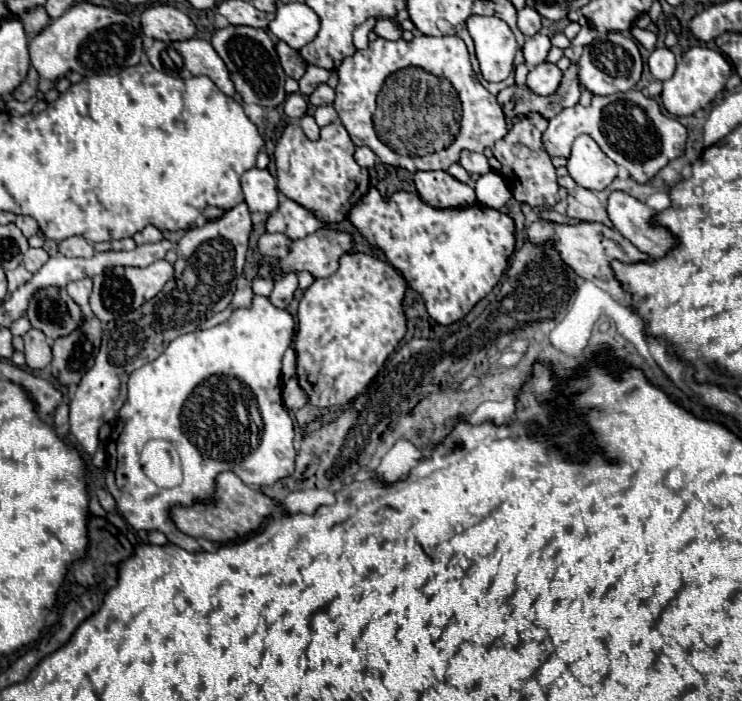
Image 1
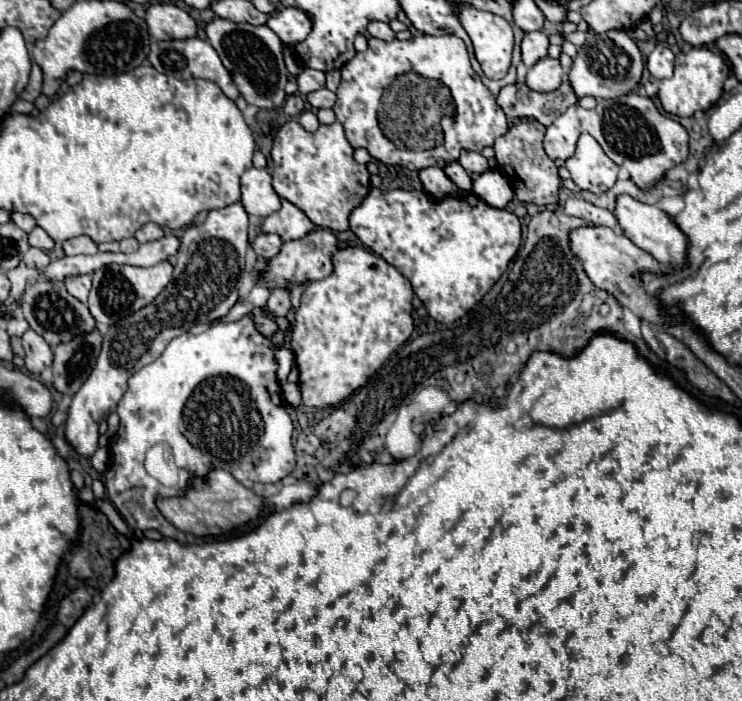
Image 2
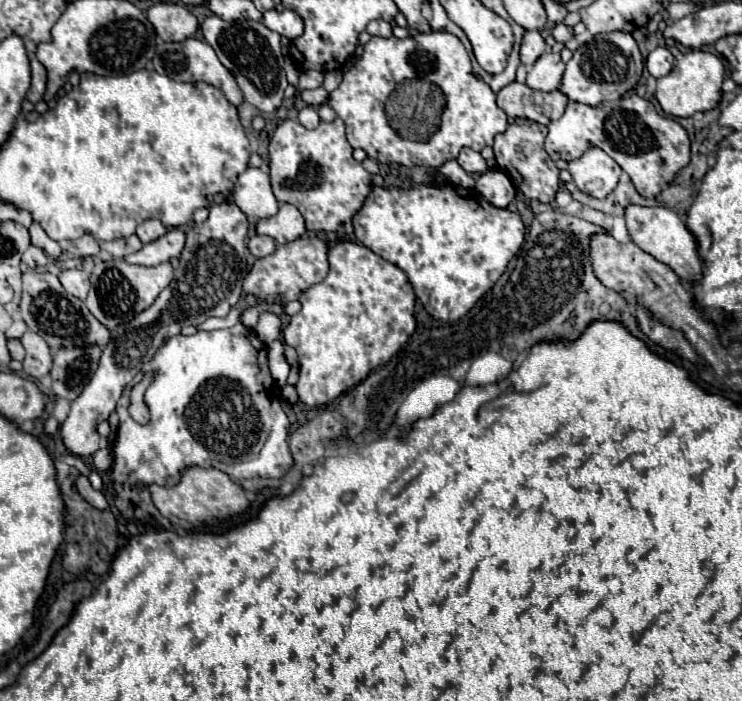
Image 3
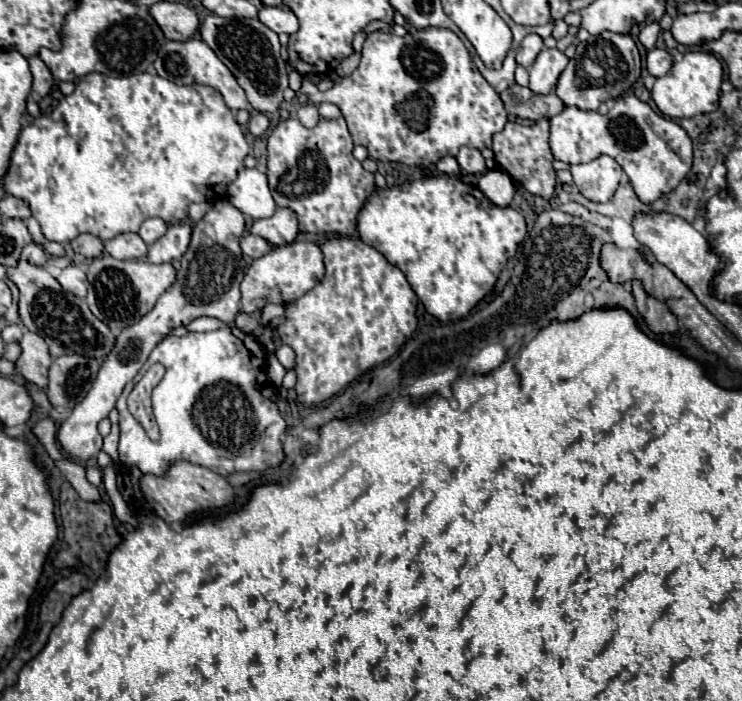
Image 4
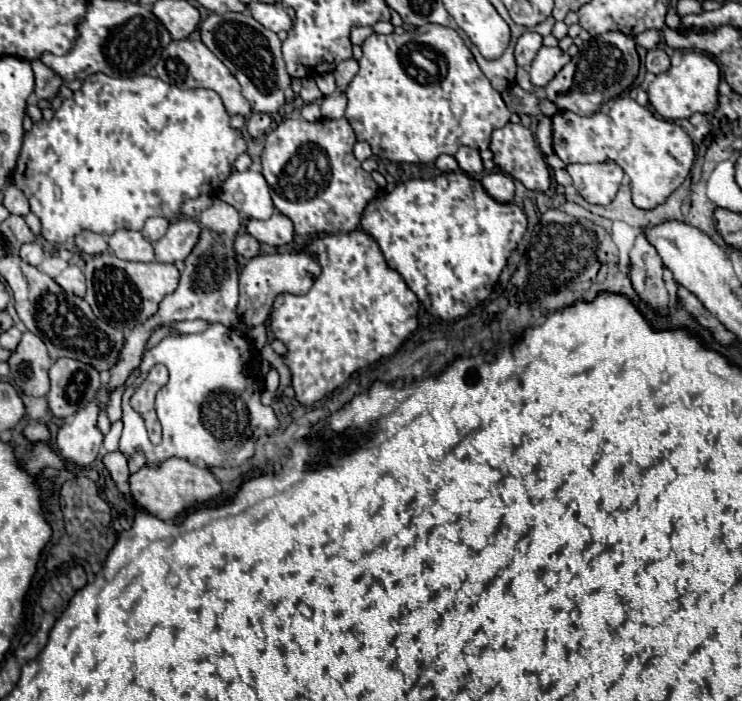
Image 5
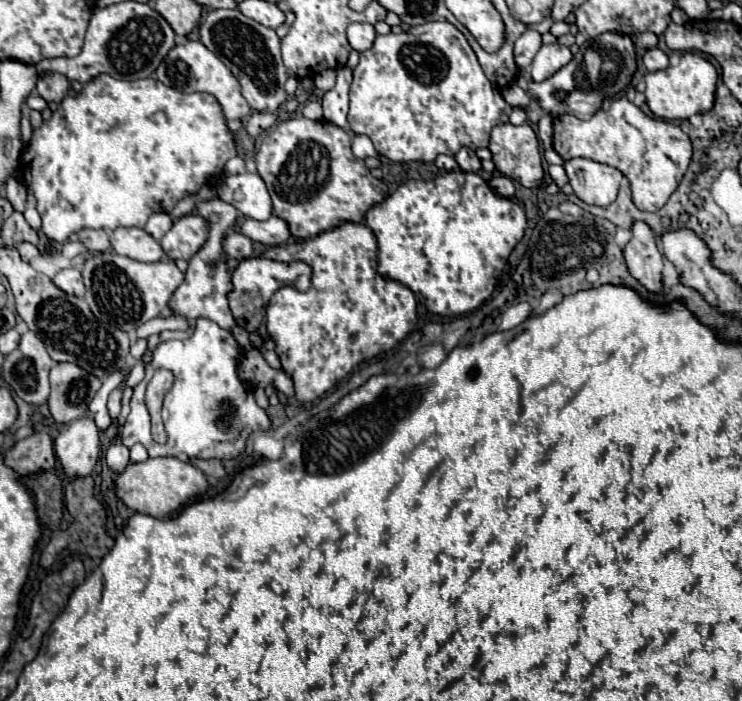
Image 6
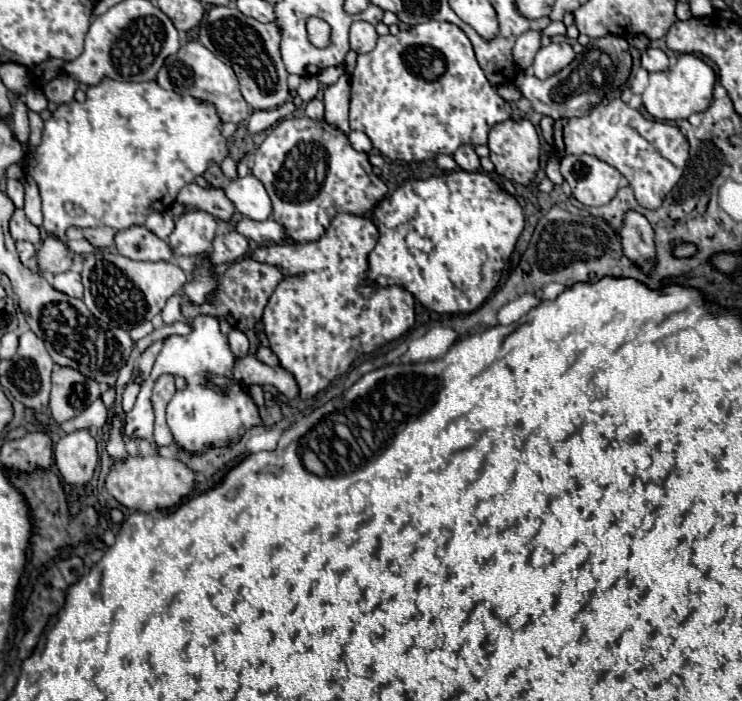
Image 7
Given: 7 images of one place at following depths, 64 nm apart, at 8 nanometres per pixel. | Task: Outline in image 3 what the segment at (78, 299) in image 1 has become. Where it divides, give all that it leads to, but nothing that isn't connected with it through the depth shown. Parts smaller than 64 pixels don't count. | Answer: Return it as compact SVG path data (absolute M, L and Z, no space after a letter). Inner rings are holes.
M68 270L68 272L62 272L60 274L60 282L62 286L76 298L80 300L86 300L86 294L88 294L88 288L90 288L90 280L88 280L88 274L82 272L82 270Z

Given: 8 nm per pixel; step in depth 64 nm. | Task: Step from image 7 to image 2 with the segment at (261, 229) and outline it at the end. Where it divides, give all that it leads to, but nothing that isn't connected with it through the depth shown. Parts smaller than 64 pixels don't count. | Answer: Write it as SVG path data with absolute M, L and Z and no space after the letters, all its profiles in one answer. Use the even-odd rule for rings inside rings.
M282 200L282 208L274 214L270 214L262 224L262 232L274 232L284 242L304 238L312 230L314 230L312 220L298 206L294 206L288 200Z

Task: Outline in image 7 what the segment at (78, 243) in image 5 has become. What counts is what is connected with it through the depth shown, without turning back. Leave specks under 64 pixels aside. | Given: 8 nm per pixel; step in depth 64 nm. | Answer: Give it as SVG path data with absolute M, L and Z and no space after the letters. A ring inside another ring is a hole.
M86 228L82 230L84 238L94 246L94 248L108 248L112 244L112 236L116 234L112 228Z

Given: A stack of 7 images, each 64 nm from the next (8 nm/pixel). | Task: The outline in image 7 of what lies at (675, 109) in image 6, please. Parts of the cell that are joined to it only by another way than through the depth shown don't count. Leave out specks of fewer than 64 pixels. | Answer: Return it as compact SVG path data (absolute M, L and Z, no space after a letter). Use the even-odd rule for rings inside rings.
M680 54L678 62L662 72L650 74L650 84L644 90L644 106L656 120L686 120L694 112L704 112L712 102L716 74L714 70L694 54Z

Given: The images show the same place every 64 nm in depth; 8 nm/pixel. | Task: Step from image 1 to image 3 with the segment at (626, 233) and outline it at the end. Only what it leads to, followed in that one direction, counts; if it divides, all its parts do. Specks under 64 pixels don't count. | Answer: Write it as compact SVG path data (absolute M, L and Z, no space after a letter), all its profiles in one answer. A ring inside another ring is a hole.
M628 204L624 208L624 220L632 242L640 246L644 252L652 254L662 264L670 266L682 280L688 280L688 276L696 276L696 272L700 272L700 260L696 260L696 240L692 240L692 232L684 228L684 220L678 214L662 206L650 208Z

